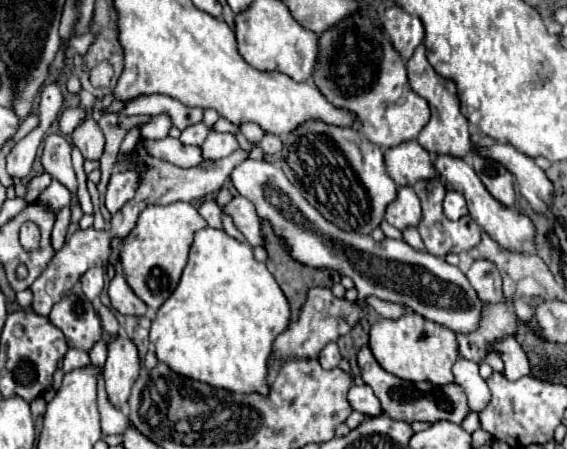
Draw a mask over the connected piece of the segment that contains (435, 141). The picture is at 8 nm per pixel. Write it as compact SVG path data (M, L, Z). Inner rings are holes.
M417 46L415 54L409 58L409 70L407 70L407 78L409 78L409 86L413 92L417 92L421 98L427 100L429 108L431 108L431 120L427 122L427 126L419 132L419 144L423 148L427 148L431 154L451 154L451 156L467 156L471 152L471 140L469 140L469 122L467 118L461 114L461 106L459 106L459 98L457 98L457 90L455 84L443 76L439 76L433 66L427 62L425 56L425 46Z

